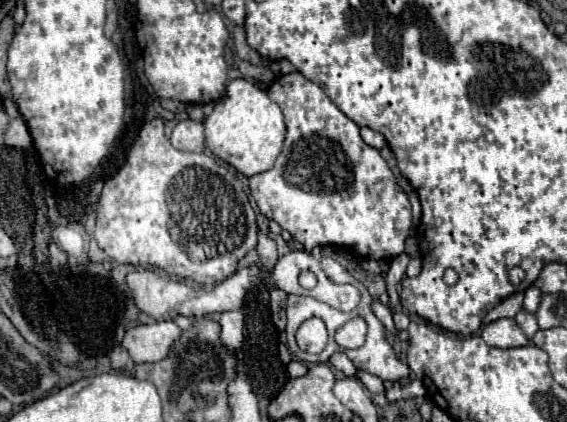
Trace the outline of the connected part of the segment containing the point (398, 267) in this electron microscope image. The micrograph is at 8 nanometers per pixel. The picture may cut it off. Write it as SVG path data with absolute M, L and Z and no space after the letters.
M406 253L398 255L392 265L390 265L390 271L386 273L386 287L388 287L388 293L390 293L390 307L394 307L398 303L398 293L396 293L396 283L404 277L406 273L406 265L408 265L410 257Z

